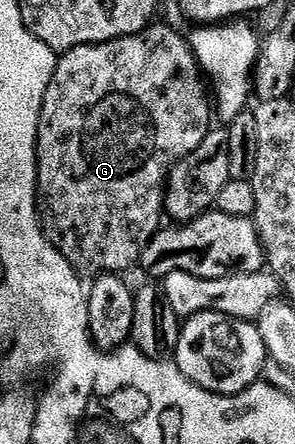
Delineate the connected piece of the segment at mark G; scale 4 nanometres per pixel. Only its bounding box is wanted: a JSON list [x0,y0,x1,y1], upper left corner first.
[38,24,212,276]

